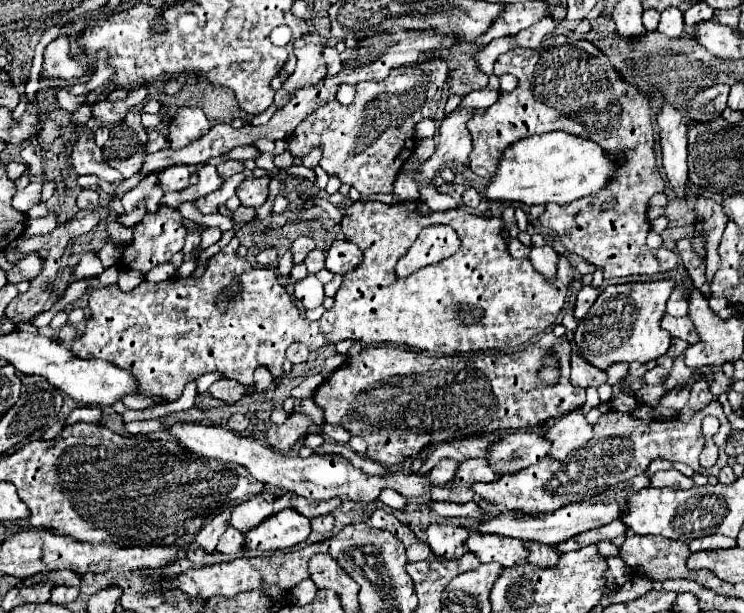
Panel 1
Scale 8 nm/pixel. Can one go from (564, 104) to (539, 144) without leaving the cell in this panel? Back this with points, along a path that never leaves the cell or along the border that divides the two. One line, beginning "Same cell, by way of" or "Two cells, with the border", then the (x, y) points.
Two cells, with the border (501, 155), (515, 141), (520, 141), (523, 137), (530, 137), (536, 134), (564, 131), (565, 133), (589, 140)

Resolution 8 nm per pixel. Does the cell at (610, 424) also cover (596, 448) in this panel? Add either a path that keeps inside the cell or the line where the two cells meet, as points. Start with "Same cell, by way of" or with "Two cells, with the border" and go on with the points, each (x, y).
Same cell, by way of (600, 435)

